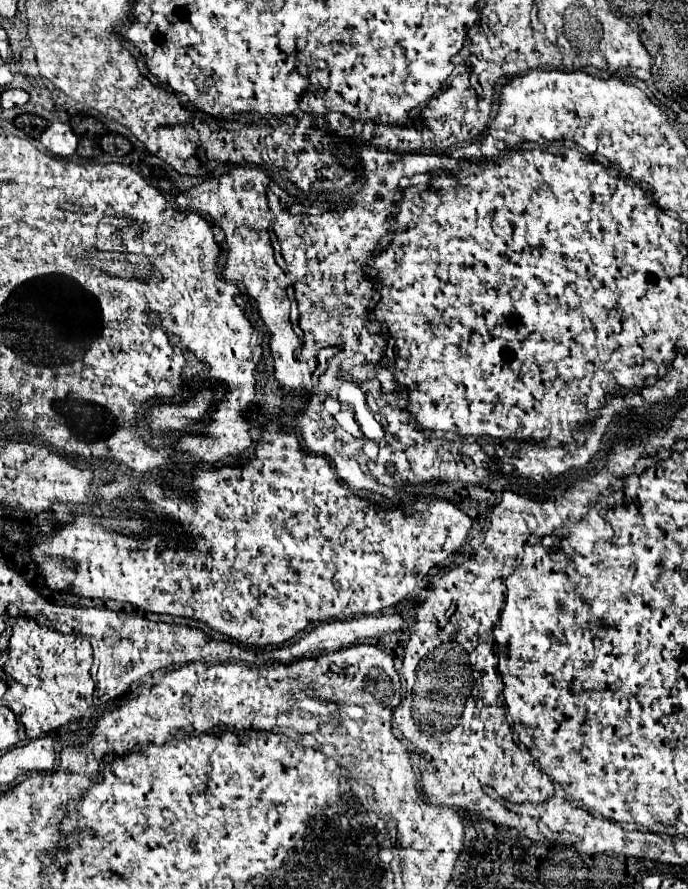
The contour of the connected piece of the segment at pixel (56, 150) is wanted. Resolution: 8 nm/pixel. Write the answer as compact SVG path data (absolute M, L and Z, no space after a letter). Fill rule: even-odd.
M49 123L41 135L41 143L59 157L69 157L77 149L77 137L68 123Z

